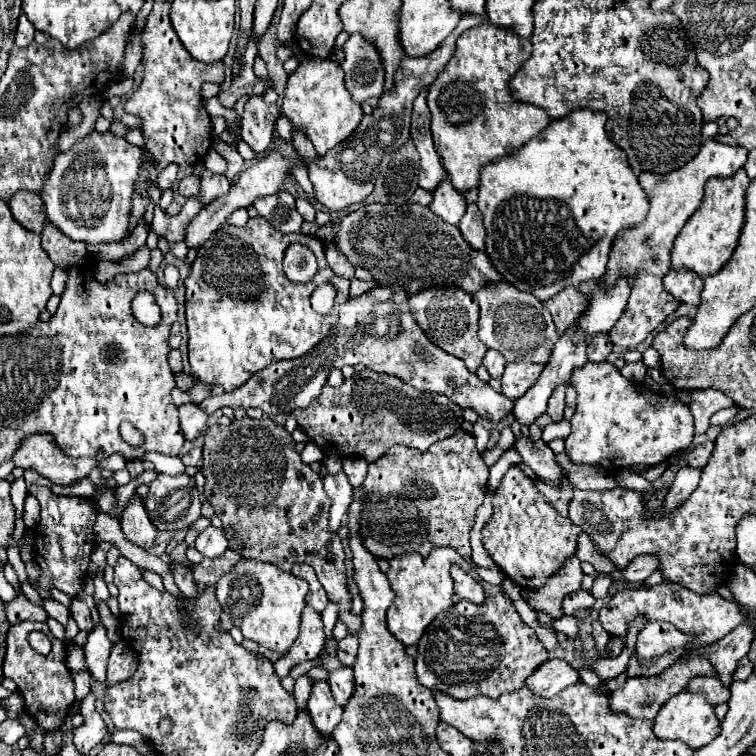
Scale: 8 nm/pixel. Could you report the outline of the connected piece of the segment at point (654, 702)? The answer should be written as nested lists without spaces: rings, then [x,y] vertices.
[[[689,658],[689,660],[679,660],[675,662],[671,668],[663,670],[657,676],[635,676],[635,678],[627,678],[625,686],[611,692],[609,700],[611,700],[611,708],[615,708],[615,712],[627,712],[629,716],[635,718],[655,718],[655,714],[659,712],[659,708],[677,692],[681,692],[687,682],[695,676],[713,676],[713,666],[707,664],[707,660],[703,658]]]

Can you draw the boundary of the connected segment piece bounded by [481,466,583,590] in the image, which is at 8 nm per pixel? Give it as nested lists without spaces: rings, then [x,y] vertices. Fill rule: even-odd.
[[[511,466],[503,476],[499,490],[493,494],[493,516],[483,526],[483,546],[495,564],[521,588],[543,588],[547,578],[557,572],[563,562],[575,554],[577,536],[583,530],[557,510],[537,492],[529,476],[519,466]]]

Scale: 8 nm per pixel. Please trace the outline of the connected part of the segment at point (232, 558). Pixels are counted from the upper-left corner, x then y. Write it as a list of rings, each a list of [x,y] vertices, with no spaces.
[[[227,550],[225,554],[217,556],[217,558],[203,558],[199,564],[195,564],[191,568],[193,572],[193,578],[195,578],[195,584],[199,586],[215,586],[217,580],[233,568],[233,564],[237,564],[241,556],[233,550]]]

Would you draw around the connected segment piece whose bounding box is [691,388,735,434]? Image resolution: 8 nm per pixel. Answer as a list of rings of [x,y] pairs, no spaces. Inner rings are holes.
[[[695,390],[691,394],[691,414],[695,418],[695,434],[705,434],[709,428],[709,418],[713,412],[721,408],[735,406],[733,400],[723,396],[723,392],[717,390]]]

